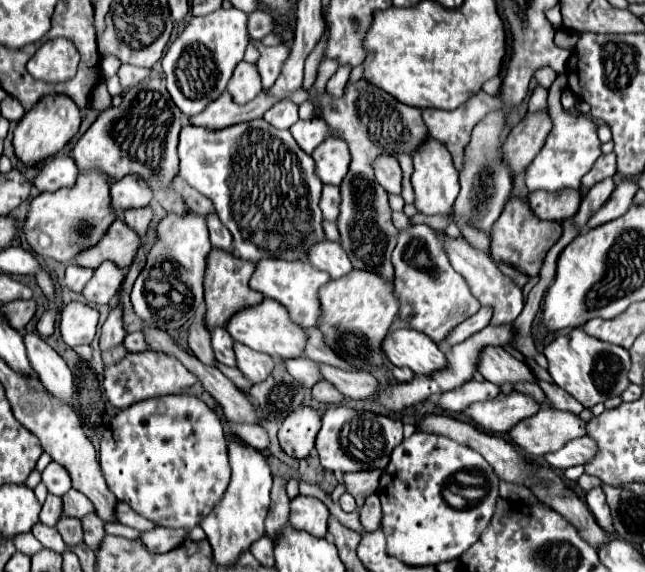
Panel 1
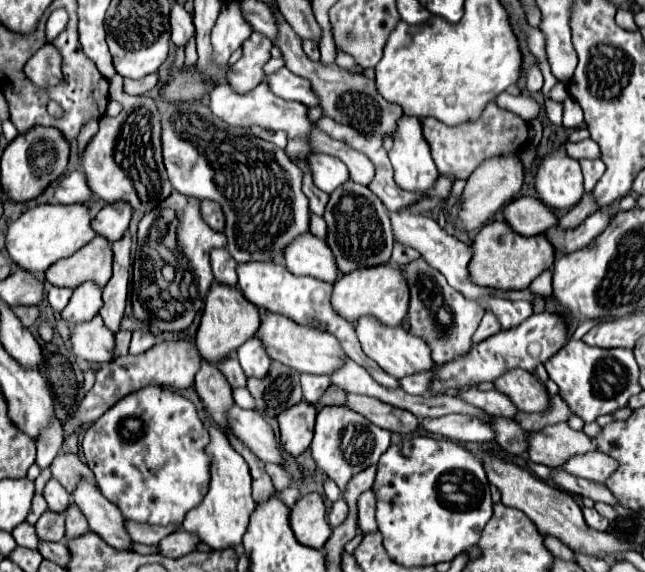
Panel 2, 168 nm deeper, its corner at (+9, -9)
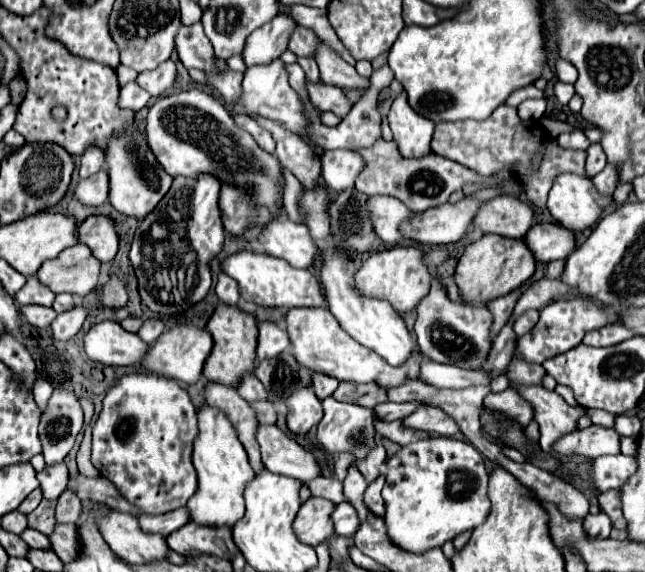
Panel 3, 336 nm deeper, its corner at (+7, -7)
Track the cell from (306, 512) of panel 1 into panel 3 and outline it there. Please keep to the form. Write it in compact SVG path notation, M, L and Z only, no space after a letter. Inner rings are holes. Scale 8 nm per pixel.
M310 498L302 504L296 520L294 520L294 532L300 542L308 546L318 546L324 540L328 540L334 534L332 526L332 512L336 504L324 498Z

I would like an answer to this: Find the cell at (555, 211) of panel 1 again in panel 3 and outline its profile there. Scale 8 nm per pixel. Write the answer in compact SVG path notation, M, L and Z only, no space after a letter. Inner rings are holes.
M496 196L480 206L470 230L480 234L498 234L504 238L522 238L534 224L534 210L528 202L514 196Z

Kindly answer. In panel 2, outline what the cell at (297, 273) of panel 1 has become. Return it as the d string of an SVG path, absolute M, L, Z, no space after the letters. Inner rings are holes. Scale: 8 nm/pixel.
M250 262L250 264L240 264L238 266L238 286L242 290L242 294L256 306L266 308L268 312L278 312L288 316L290 320L294 320L300 326L314 326L320 328L324 332L330 332L338 338L342 350L346 352L346 356L350 360L354 360L356 364L364 366L368 370L368 374L382 386L386 388L398 388L398 380L392 378L390 374L386 374L374 360L370 360L356 338L354 328L342 320L330 306L330 294L332 294L332 284L326 284L322 280L316 278L306 278L306 276L294 276L292 272L288 272L286 266L280 264L266 264L266 262Z

